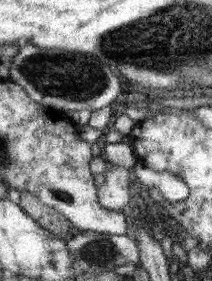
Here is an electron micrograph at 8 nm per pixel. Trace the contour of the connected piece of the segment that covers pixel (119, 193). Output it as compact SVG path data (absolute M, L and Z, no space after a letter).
M112 166L105 171L105 181L100 188L100 203L108 210L124 210L130 202L130 173L128 168Z

